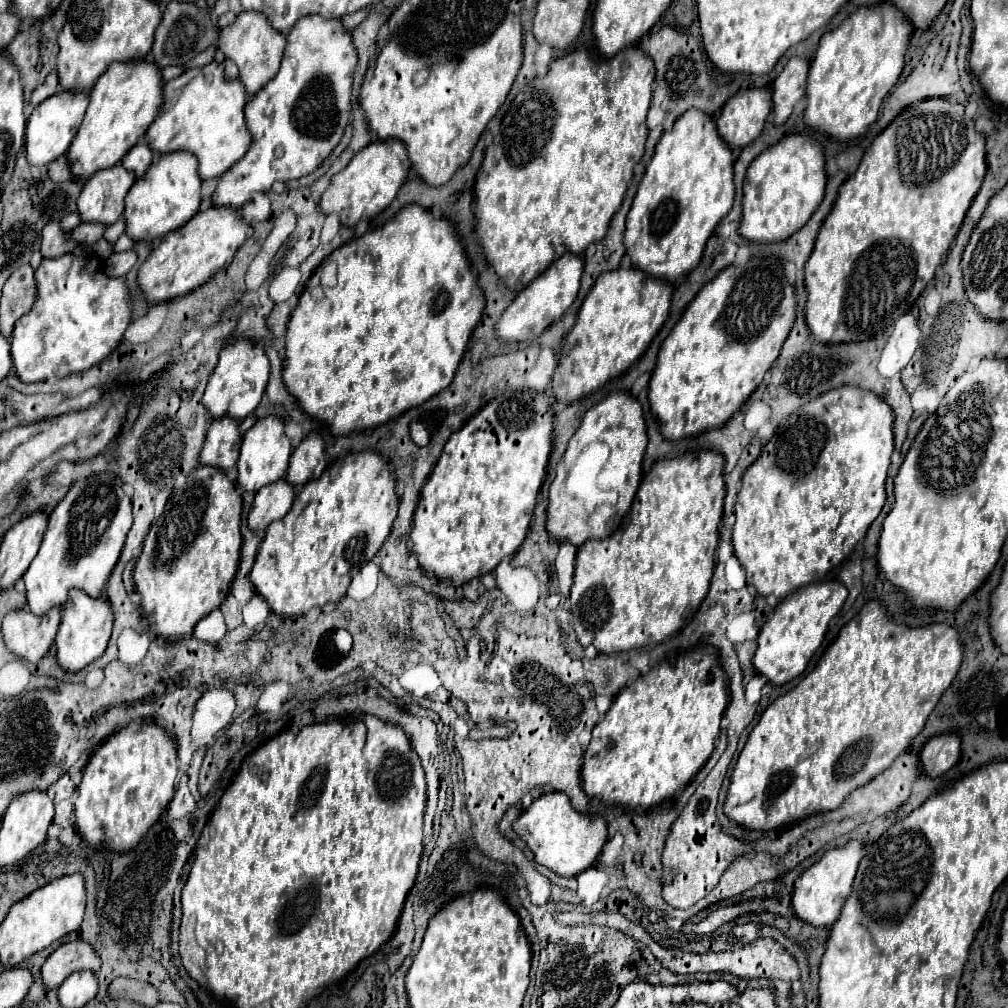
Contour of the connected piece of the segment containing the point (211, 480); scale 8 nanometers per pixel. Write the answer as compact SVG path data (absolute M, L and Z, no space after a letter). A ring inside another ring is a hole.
M198 466L190 474L186 490L172 492L164 512L150 526L150 532L144 540L144 548L136 560L132 576L136 592L140 594L142 614L148 620L148 624L152 624L156 636L182 638L192 634L194 626L226 600L240 558L240 544L242 544L240 518L242 518L242 500L236 492L236 486L218 468Z

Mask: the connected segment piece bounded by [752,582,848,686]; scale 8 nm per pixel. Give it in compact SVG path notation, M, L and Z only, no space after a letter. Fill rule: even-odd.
M814 582L794 592L794 596L784 598L758 634L758 648L752 656L752 666L756 672L766 676L774 686L782 686L800 676L816 648L822 644L828 622L842 610L846 596L848 590L842 582Z

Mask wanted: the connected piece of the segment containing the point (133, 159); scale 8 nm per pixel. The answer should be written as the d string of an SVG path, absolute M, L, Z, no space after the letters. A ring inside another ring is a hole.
M138 142L138 144L122 158L122 166L128 168L130 172L134 172L136 178L138 178L138 176L144 176L144 172L150 168L152 158L154 158L154 154L152 154L150 146L148 146L146 142Z

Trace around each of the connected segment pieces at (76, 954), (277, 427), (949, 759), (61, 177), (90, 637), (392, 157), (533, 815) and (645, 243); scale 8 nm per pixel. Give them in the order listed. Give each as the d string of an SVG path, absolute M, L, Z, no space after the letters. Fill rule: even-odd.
M68 942L52 952L42 964L42 982L46 988L58 988L66 976L76 970L100 970L100 958L88 942Z
M274 416L258 420L250 432L244 434L240 458L238 458L238 486L248 492L258 492L262 486L280 480L286 474L288 460L292 454L292 444L284 438L284 422Z
M940 734L930 738L920 750L922 772L930 778L946 774L960 758L960 740L954 734Z
M60 156L58 160L50 162L48 164L48 174L50 174L50 180L54 182L66 182L70 180L70 170L68 170L68 162L66 162L66 156Z
M70 590L68 608L62 610L62 622L56 636L56 658L62 670L66 672L80 672L84 666L100 658L106 650L112 632L112 610L108 600L104 598L90 598L84 592Z
M386 140L386 142L372 142L362 152L358 152L350 164L340 170L326 192L320 198L320 210L324 214L338 214L340 224L352 228L358 224L358 220L368 214L380 214L396 196L402 182L408 176L408 156L406 148L398 140Z
M548 792L542 794L538 800L534 800L526 810L522 810L518 820L514 822L514 832L522 836L522 840L526 842L528 850L534 854L534 860L538 864L550 868L560 876L576 876L588 870L598 858L606 842L608 826L602 816L586 816L576 812L570 806L566 794Z
M690 110L686 116L680 116L672 130L664 132L656 144L656 152L644 172L644 178L638 186L634 196L632 208L626 216L626 230L624 230L624 246L626 254L632 260L632 266L674 284L680 276L686 276L694 270L702 258L706 240L712 236L718 222L730 212L734 202L734 158L726 142L720 138L716 130L716 122L712 116Z

